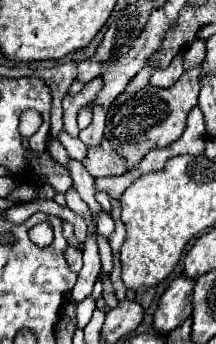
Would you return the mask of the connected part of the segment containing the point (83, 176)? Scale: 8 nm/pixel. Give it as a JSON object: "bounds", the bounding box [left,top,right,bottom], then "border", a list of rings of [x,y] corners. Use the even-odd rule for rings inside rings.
{"bounds":[68,158,100,218],"border":[[[72,158],[68,160],[68,170],[70,170],[70,176],[72,176],[72,180],[74,180],[74,186],[76,186],[78,194],[80,194],[82,200],[90,206],[92,216],[96,218],[96,214],[100,212],[100,204],[94,200],[94,194],[96,194],[96,190],[94,190],[94,178],[88,176],[88,172],[86,172],[84,166],[82,166],[82,162],[72,160]]]}

